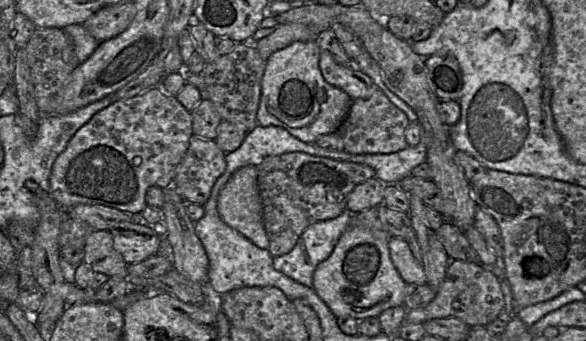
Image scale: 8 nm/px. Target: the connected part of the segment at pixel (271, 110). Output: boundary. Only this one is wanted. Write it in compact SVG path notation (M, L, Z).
M297 41L270 55L267 59L257 123L279 126L305 143L314 143L325 134L337 132L347 117L353 99L324 79L319 59L322 51L317 41Z

